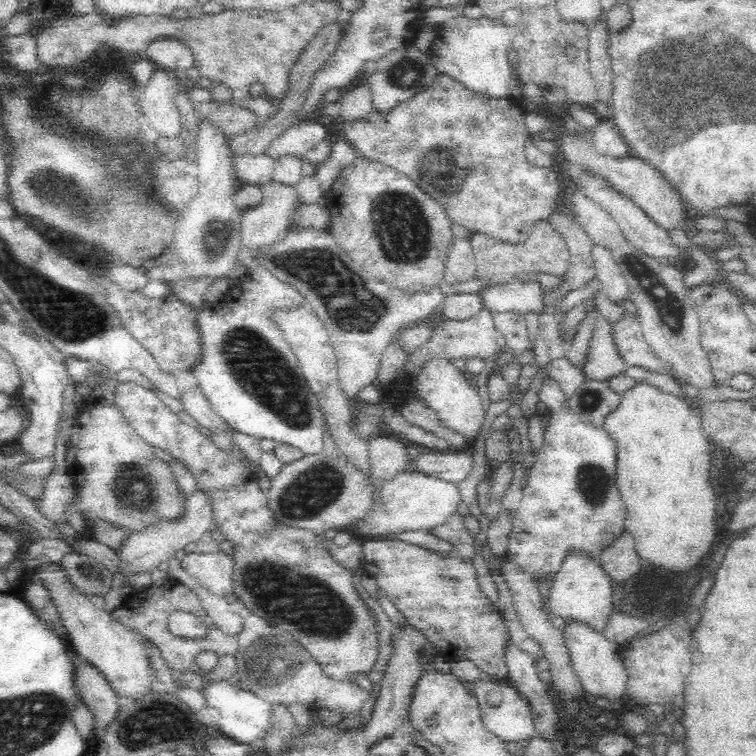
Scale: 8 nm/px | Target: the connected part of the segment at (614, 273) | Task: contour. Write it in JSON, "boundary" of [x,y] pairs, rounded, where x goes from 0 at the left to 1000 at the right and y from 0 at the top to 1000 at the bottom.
{"boundary":[[[783,325],[783,344],[786,344],[786,357],[788,357],[788,368],[794,370],[794,381],[799,384],[804,399],[810,402],[825,402],[831,397],[836,397],[833,381],[823,368],[823,360],[817,357],[815,347],[810,344],[810,336],[796,328],[796,325]]]}

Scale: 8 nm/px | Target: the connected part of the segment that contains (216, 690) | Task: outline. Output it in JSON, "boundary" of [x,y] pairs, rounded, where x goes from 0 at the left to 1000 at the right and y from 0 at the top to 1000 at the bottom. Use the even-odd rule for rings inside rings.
{"boundary":[[[280,899],[267,907],[267,923],[272,934],[286,937],[294,944],[294,971],[302,971],[310,979],[317,979],[320,984],[331,984],[339,976],[347,976],[352,963],[354,963],[354,947],[357,947],[357,934],[352,926],[344,926],[341,921],[320,913],[317,907],[294,902],[294,899]]]}

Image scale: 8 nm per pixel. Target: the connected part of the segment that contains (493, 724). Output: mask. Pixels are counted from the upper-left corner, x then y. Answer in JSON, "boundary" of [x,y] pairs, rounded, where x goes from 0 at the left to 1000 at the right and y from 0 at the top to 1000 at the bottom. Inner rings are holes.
{"boundary":[[[627,899],[627,902],[619,902],[619,913],[635,929],[638,955],[646,968],[651,968],[653,974],[661,974],[667,981],[696,981],[698,976],[706,974],[706,955],[704,955],[701,931],[693,923],[688,923],[683,910],[669,907],[669,905],[659,905],[656,899],[653,902]]]}

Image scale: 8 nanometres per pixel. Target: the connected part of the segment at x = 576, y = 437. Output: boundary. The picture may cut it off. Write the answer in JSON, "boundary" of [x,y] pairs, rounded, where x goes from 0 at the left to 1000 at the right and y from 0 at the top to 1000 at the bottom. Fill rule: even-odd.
{"boundary":[[[759,545],[735,550],[733,558],[728,561],[725,574],[720,577],[720,587],[714,590],[712,611],[704,616],[704,627],[698,630],[698,640],[696,640],[696,646],[693,646],[693,659],[690,659],[685,675],[680,677],[680,685],[677,685],[677,706],[675,706],[675,712],[672,712],[672,725],[669,725],[669,730],[667,730],[669,743],[672,743],[683,757],[698,762],[698,765],[701,765],[701,772],[706,772],[712,780],[720,778],[722,783],[728,783],[728,778],[733,775],[735,759],[741,759],[741,754],[743,754],[743,749],[746,749],[746,743],[749,743],[751,738],[767,738],[767,735],[772,735],[772,741],[775,741],[778,746],[786,743],[786,746],[791,749],[794,741],[796,741],[796,735],[799,735],[799,730],[802,730],[807,722],[812,722],[812,717],[817,717],[817,712],[823,712],[823,709],[828,706],[831,672],[828,672],[828,664],[823,661],[823,653],[820,653],[820,648],[817,648],[815,635],[817,635],[817,590],[815,590],[815,585],[807,579],[807,574],[804,574],[799,566],[791,566],[791,569],[788,569],[786,563],[770,558]]]}

